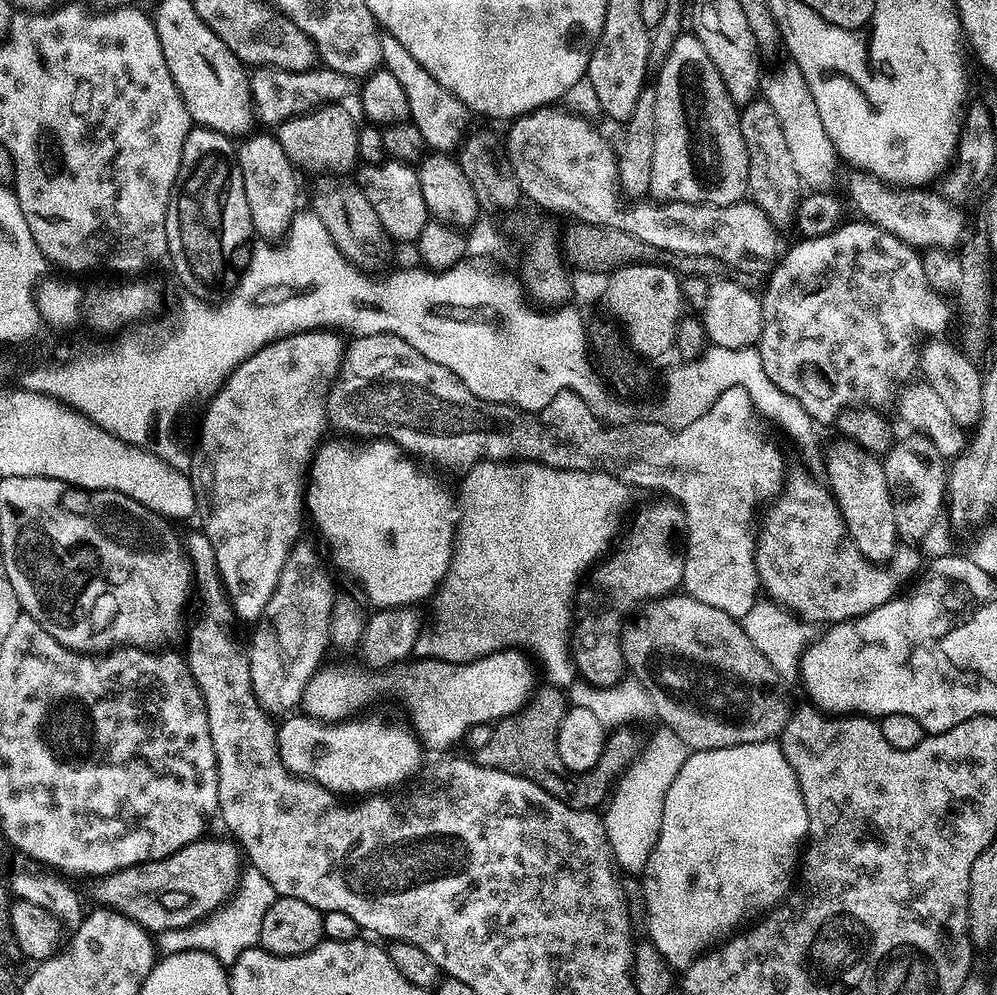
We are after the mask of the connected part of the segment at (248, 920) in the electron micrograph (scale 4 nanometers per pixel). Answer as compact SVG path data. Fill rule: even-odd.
M249 867L241 875L238 887L231 897L224 901L215 912L185 928L175 928L159 933L154 944L161 953L170 952L211 952L219 964L231 966L239 956L247 950L259 945L262 934L262 918L266 918L266 910L276 901L274 886L258 874L258 870Z

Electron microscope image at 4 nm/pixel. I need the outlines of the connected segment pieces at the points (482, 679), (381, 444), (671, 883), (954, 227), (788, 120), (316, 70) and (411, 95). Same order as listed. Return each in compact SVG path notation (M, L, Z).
M520 652L496 653L481 660L472 660L469 664L416 658L389 667L387 671L376 670L380 672L367 672L356 664L328 664L310 678L302 708L316 720L341 722L363 713L371 700L378 699L383 692L389 692L408 707L412 715L410 727L421 745L427 751L429 748L432 752L440 752L436 754L444 754L459 740L461 743L471 729L511 716L528 703L534 683L527 659L529 657Z
M376 438L357 452L351 452L344 444L326 444L324 452L322 448L312 458L306 508L311 523L313 520L328 538L333 558L340 563L342 571L360 582L367 603L377 609L416 606L419 600L427 596L429 599L444 581L452 561L454 508L452 512L451 498L440 492L439 486L420 472L421 465L393 440Z
M767 740L761 744L743 744L718 750L693 751L686 758L682 770L678 770L678 778L674 778L674 782L670 782L670 790L666 790L666 802L662 810L658 842L642 871L644 886L642 908L648 917L647 939L660 951L662 958L666 958L666 962L672 969L683 970L690 967L695 960L703 956L713 946L719 945L725 938L731 937L745 923L743 920L747 916L755 917L773 906L779 905L789 895L788 883L791 880L793 883L794 873L797 871L798 861L801 859L802 845L805 843L807 834L806 802L802 798L798 778L794 774L794 770L790 770L790 762L786 762L779 743Z
M859 170L851 174L853 176L848 180L848 196L867 223L876 224L917 250L952 250L965 239L964 212L960 209L961 205L953 202L947 195L939 196L936 192L928 192L932 190L921 188L889 186L871 173Z
M788 62L785 68L778 69L773 76L765 75L762 80L762 96L777 114L801 181L812 190L831 189L831 184L836 180L838 165L836 147L822 126L822 118L818 118L818 106L814 106L814 94L810 94L810 86L806 86L802 70L798 70L796 63Z
M260 66L251 73L250 79L252 81L252 104L258 115L259 123L261 120L264 124L272 124L271 126L279 126L290 118L312 111L313 108L343 101L343 96L351 90L352 84L354 84L353 77L343 76L323 66L313 66L306 72L287 72L281 68Z
M387 34L381 35L380 45L383 54L383 71L398 78L398 83L406 93L406 102L410 102L410 122L418 130L418 134L422 134L425 145L436 154L455 153L466 137L464 127L470 119L468 107L450 90L441 86L430 74L430 70L423 68L418 58L414 58L414 54L410 54L410 50L406 50L402 42L398 42L398 38Z

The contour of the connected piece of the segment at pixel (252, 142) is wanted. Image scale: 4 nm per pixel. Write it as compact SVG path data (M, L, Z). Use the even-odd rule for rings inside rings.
M249 135L239 145L236 153L242 166L242 182L246 186L246 203L250 206L252 230L257 237L260 236L261 241L280 242L287 237L292 220L302 208L300 180L296 177L298 169L286 154L286 150L282 150L275 135L256 135Z

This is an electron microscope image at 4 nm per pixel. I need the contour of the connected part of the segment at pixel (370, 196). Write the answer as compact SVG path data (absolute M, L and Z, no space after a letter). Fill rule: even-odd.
M391 158L363 170L365 172L358 179L359 187L364 189L366 202L374 206L374 214L378 214L378 222L382 222L388 237L393 241L419 240L422 230L430 223L426 198L422 198L419 171L411 163Z

